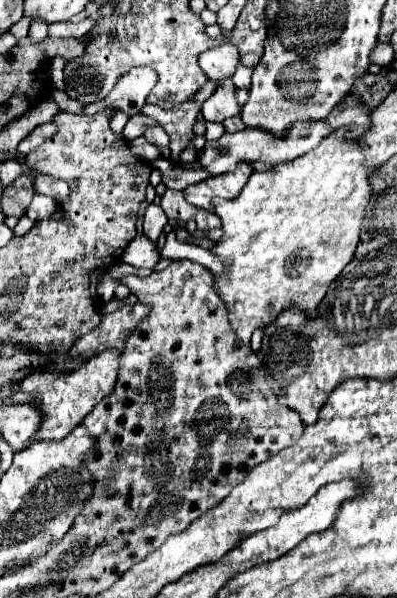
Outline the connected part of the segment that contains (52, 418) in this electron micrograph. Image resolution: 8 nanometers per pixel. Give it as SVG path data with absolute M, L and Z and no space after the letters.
M108 348L70 372L60 374L60 372L44 372L44 370L38 372L36 370L30 376L26 376L20 382L20 386L24 392L38 394L38 404L44 414L44 420L42 420L42 426L36 438L38 440L60 440L66 434L70 434L84 420L84 416L104 396L108 396L114 390L118 372L120 372L120 350Z

